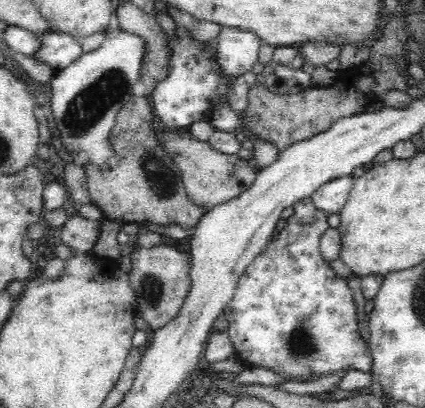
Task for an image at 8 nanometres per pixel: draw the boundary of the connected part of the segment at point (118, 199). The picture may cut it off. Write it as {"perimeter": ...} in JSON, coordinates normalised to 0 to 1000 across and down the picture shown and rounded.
{"perimeter":[[[322,223],[271,279],[271,304],[252,341],[266,382],[242,402],[200,402],[195,417],[209,483],[238,517],[242,537],[285,549],[329,542],[379,554],[421,549],[449,569],[482,515],[440,480],[424,412],[376,343],[372,294],[341,230]]]}

